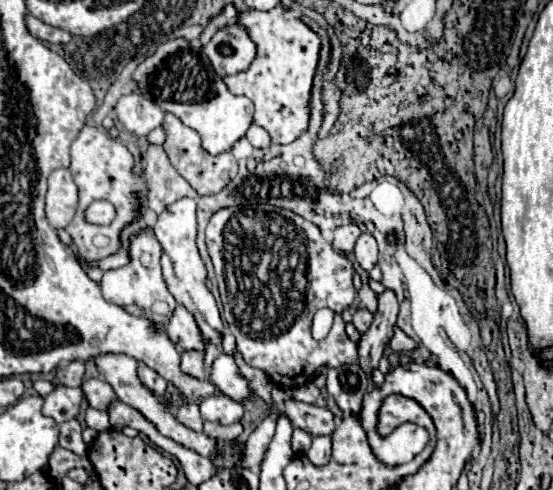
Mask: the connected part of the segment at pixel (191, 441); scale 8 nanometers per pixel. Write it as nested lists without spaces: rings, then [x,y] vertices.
[[[102,354],[102,356],[96,356],[94,362],[96,362],[98,370],[102,372],[102,376],[106,378],[106,382],[114,388],[116,396],[120,398],[120,402],[124,402],[124,404],[128,404],[128,406],[140,410],[140,412],[160,430],[160,434],[164,434],[164,436],[168,436],[168,438],[180,442],[182,446],[186,446],[186,448],[190,448],[190,450],[194,450],[194,452],[198,452],[198,454],[202,454],[202,456],[208,456],[208,458],[210,458],[210,456],[216,454],[218,444],[216,444],[214,438],[208,438],[208,436],[202,434],[202,432],[194,432],[194,430],[182,426],[182,424],[168,412],[168,408],[160,402],[160,398],[154,396],[154,394],[138,380],[138,374],[136,374],[138,362],[136,362],[132,356],[126,356],[126,354]]]

